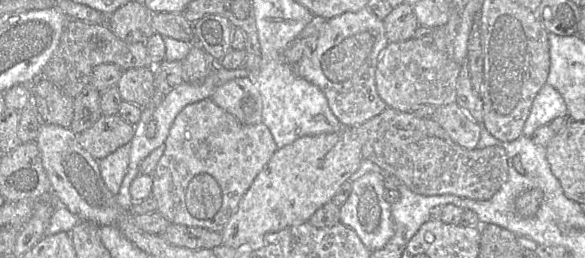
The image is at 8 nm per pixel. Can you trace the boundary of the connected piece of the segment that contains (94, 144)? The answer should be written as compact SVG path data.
M119 114L103 115L90 128L78 135L78 141L96 160L101 160L131 142L134 125Z

